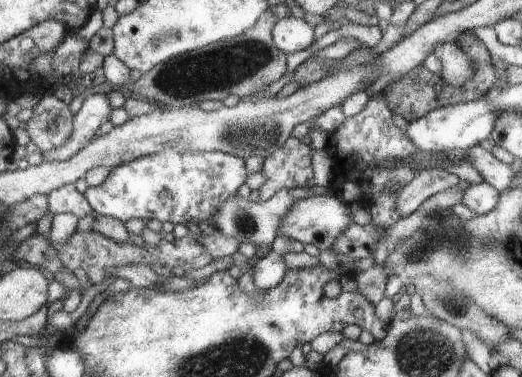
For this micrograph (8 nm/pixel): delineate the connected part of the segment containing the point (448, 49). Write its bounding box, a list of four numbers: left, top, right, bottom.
[434,42,477,86]

